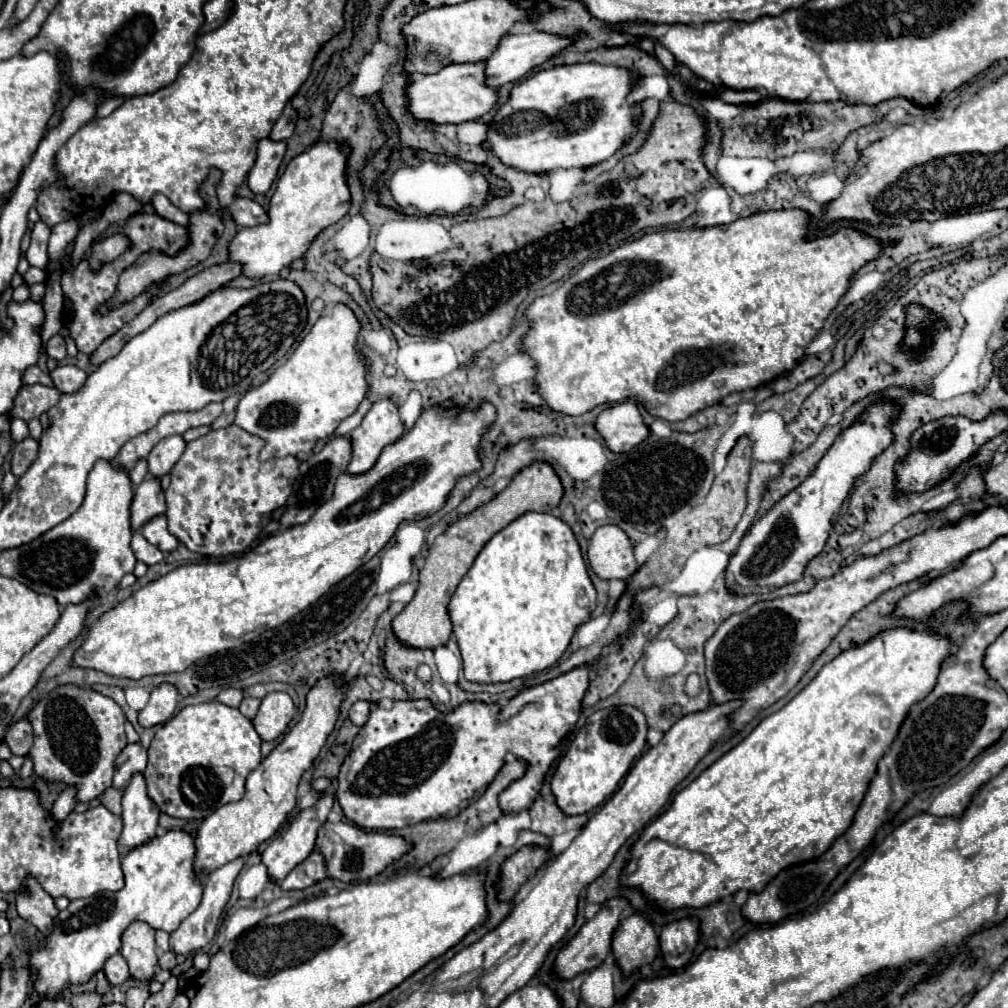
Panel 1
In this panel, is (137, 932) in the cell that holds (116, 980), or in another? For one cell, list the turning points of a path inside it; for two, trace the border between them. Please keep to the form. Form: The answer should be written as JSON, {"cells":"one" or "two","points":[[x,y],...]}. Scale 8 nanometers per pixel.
{"cells":"two","points":[[120,953],[123,955],[123,958],[125,958],[125,960],[127,961],[127,964],[129,965],[129,972],[131,973],[132,977]]}

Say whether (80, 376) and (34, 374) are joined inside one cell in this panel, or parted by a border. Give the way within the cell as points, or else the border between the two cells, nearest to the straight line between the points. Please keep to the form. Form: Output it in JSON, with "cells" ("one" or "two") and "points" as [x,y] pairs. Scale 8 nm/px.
{"cells":"two","points":[[49,373],[50,377],[52,378],[55,384],[55,387]]}

